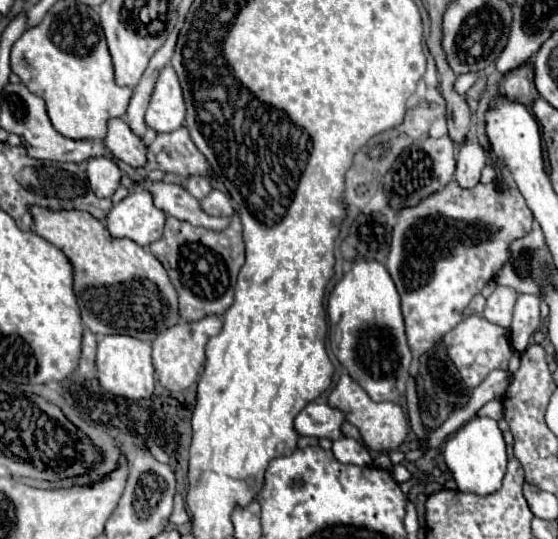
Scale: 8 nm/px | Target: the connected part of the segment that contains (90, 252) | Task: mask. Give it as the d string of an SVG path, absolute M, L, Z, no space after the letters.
M31 206L33 232L57 246L73 266L73 290L81 310L83 324L95 334L129 334L145 342L153 342L157 334L165 332L179 322L177 294L167 276L163 264L143 246L131 242L129 238L111 238L107 226L101 220L91 218L83 210L43 210L41 206Z

